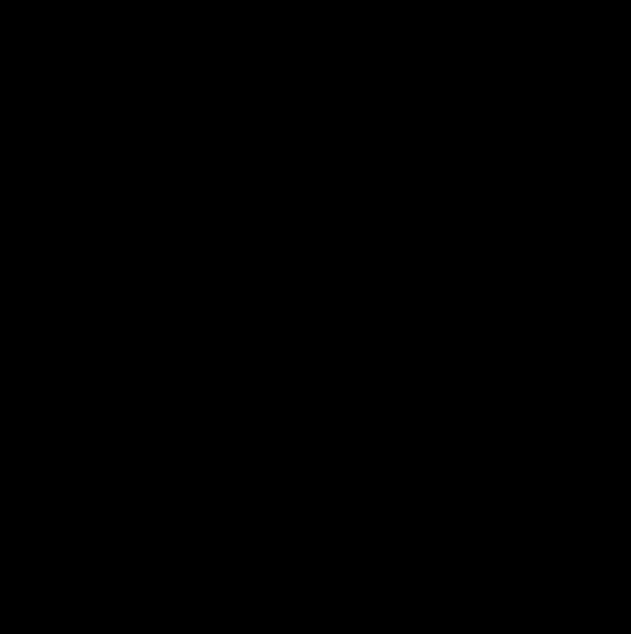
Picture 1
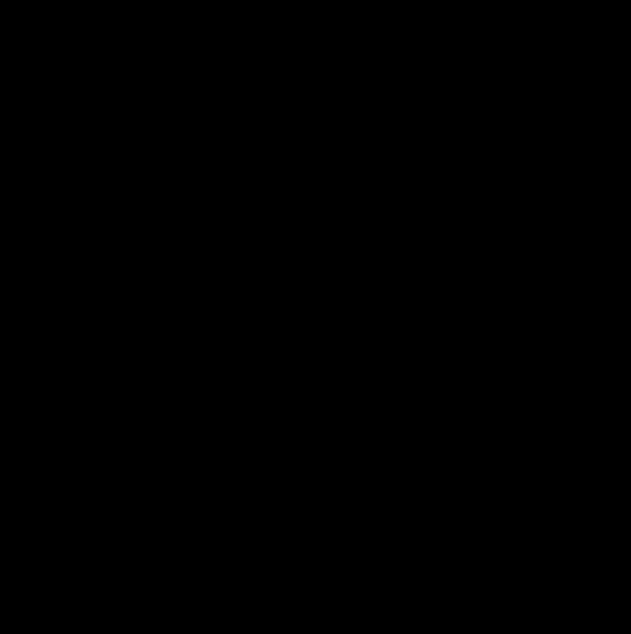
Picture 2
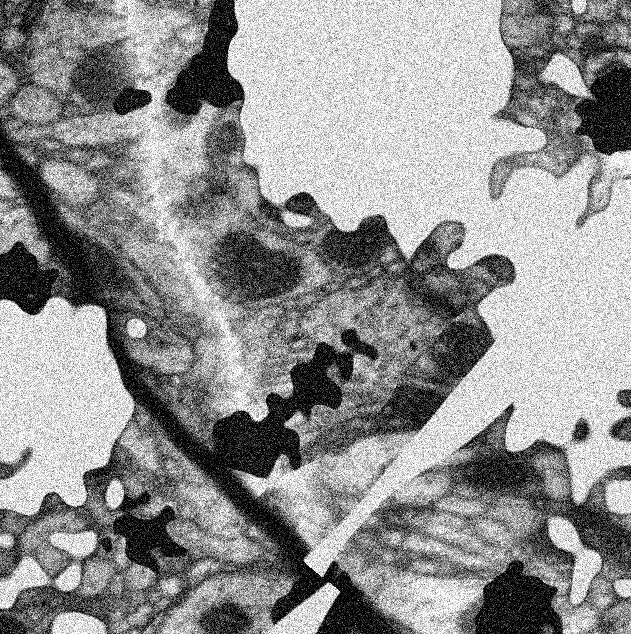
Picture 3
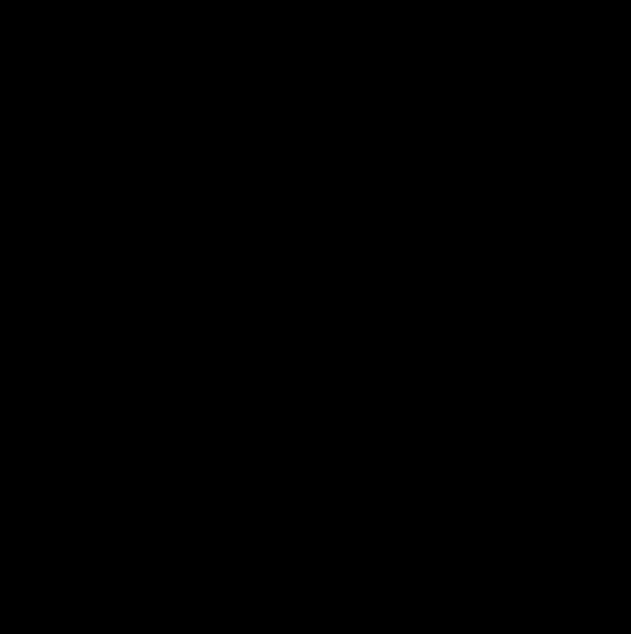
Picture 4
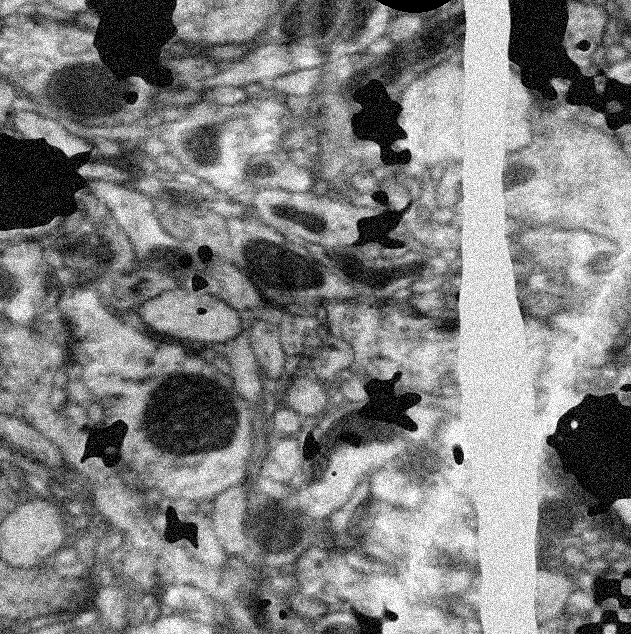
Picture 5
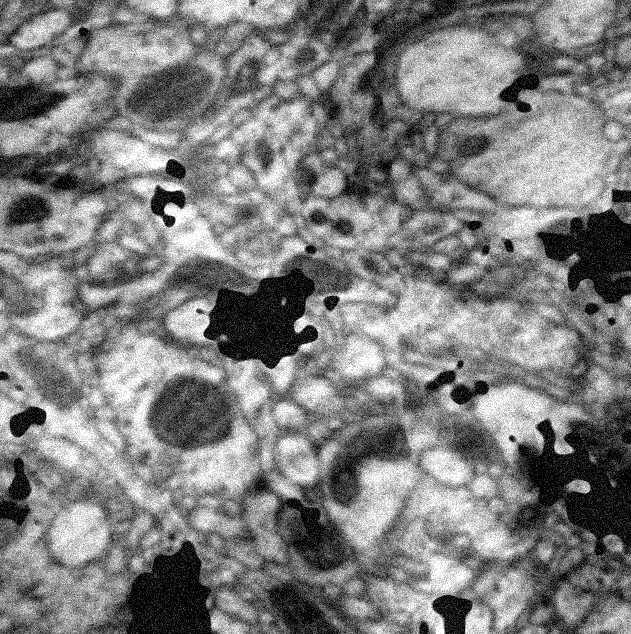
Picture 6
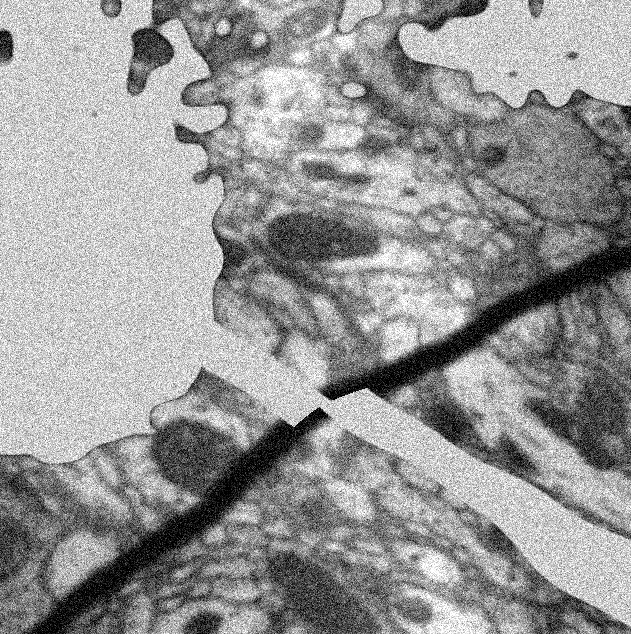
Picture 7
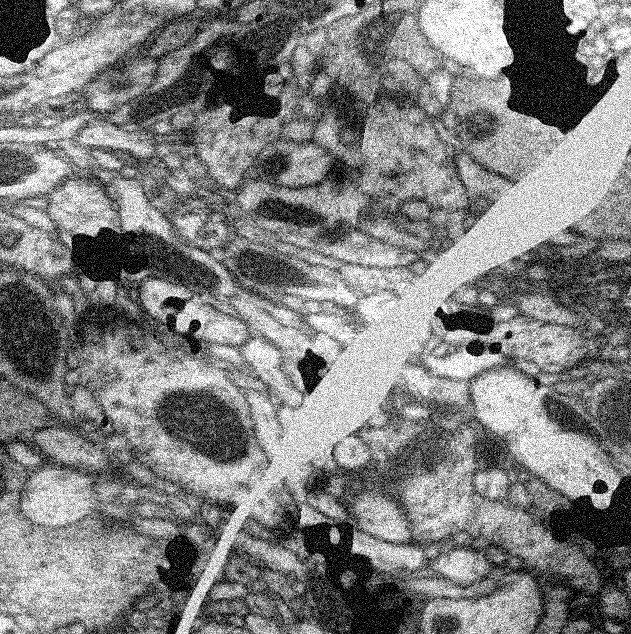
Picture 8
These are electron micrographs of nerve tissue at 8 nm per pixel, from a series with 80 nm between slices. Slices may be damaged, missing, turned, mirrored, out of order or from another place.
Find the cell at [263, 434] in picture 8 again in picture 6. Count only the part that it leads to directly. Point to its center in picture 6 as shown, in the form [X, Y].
[254, 394]

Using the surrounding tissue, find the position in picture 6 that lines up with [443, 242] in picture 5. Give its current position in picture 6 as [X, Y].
[447, 199]

